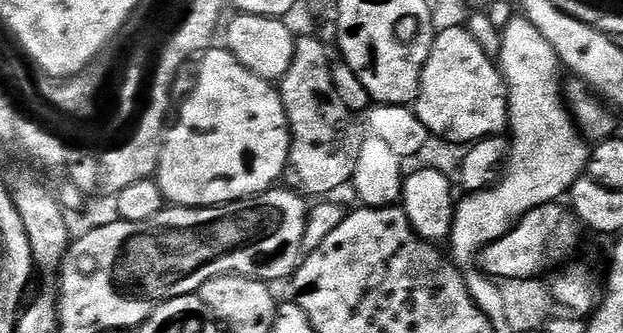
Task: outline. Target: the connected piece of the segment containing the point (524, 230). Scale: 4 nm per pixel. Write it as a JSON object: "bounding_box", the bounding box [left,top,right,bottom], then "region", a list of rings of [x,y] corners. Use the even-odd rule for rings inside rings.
{"bounding_box":[479,202,578,282],"region":[[[548,202],[526,212],[507,234],[503,234],[501,238],[480,251],[479,269],[492,280],[508,282],[539,279],[543,270],[550,269],[555,262],[563,263],[569,257],[567,254],[576,242],[576,230],[578,231],[577,219],[565,207],[564,210],[556,202]]]}

